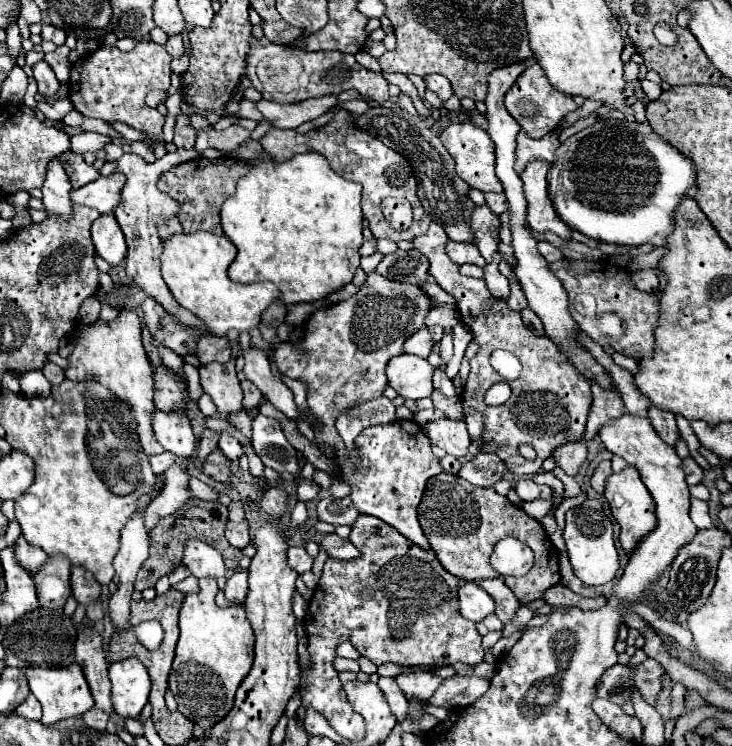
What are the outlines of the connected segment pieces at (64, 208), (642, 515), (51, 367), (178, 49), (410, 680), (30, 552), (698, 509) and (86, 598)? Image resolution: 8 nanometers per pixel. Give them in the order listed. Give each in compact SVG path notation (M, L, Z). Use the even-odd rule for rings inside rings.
M51 159L47 165L47 179L43 185L43 199L41 199L45 205L45 213L67 221L73 211L69 191L71 191L71 183L69 183L69 177L65 175L63 165Z
M627 465L623 471L609 475L603 495L609 501L615 521L621 525L621 535L619 535L621 547L627 553L631 553L639 543L639 537L645 537L645 533L649 533L655 527L655 501L651 501L651 495L647 493L647 487L643 485L637 467L633 465Z
M45 363L43 375L49 379L51 385L59 385L59 383L63 383L63 379L65 379L65 371L63 371L59 365L55 365L55 363Z
M171 35L171 37L167 39L167 43L165 43L165 49L171 53L171 57L179 57L179 55L185 51L181 35Z
M425 671L397 675L397 683L407 699L419 697L419 699L427 701L431 697L431 693L435 693L435 689L441 685L441 681L443 679L437 673L425 673Z
M23 537L17 539L15 557L17 557L17 561L19 561L27 571L31 571L33 575L37 575L39 569L41 569L41 565L47 561L47 553L43 553L43 549L39 549L39 547L29 545Z
M691 499L691 521L697 525L697 529L709 529L709 527L713 527L711 517L709 517L707 501Z
M83 567L71 569L71 589L73 589L73 593L71 593L73 599L81 605L89 605L93 601L99 601L101 595L101 585Z

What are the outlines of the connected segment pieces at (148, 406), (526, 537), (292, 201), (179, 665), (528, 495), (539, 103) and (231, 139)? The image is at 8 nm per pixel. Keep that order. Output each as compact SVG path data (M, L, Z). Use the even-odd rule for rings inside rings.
M121 311L115 321L95 321L91 325L85 325L77 333L75 349L71 353L71 363L67 369L69 379L73 381L95 381L105 385L115 399L127 403L131 407L131 413L137 423L137 433L139 433L139 443L145 451L145 455L157 455L163 453L165 449L159 445L155 439L153 427L151 427L151 413L155 409L153 405L153 381L151 381L151 365L147 361L145 349L141 345L141 321L135 313L131 311Z
M441 473L427 481L427 489L419 503L419 523L429 539L441 565L455 577L463 581L491 579L499 577L489 565L489 555L495 543L503 537L517 537L535 551L535 565L525 577L505 577L505 585L519 597L521 603L533 603L549 587L561 581L559 575L559 553L549 541L545 529L539 521L529 517L521 507L509 503L507 497L499 495L491 487L475 487L453 473Z
M301 153L283 163L273 159L257 161L247 175L237 181L235 195L227 197L221 207L223 233L237 247L237 257L229 265L229 277L237 283L273 281L281 291L285 305L317 301L353 279L359 267L359 245L363 243L361 185L337 175L319 153Z
M199 579L199 593L187 593L179 611L179 629L181 637L177 643L175 651L175 661L173 669L169 675L169 689L175 695L179 703L179 711L191 719L193 723L201 725L203 729L211 727L215 721L221 721L225 713L233 705L233 695L237 691L237 685L245 679L247 671L253 665L253 629L245 617L243 607L231 607L231 609L221 609L215 605L215 595L219 587L217 581L211 579Z
M519 479L515 485L517 495L521 501L533 501L533 499L553 499L553 489L549 485L537 485L531 479Z
M537 63L529 65L523 71L523 75L519 75L519 79L515 81L515 85L507 91L507 95L505 95L505 107L515 117L515 121L521 125L521 129L527 131L527 135L531 139L541 139L543 135L555 131L557 125L565 119L567 113L579 109L579 105L575 105L575 101L573 101L571 95L557 91L549 83L549 79L545 77L545 71Z
M231 125L229 129L223 131L215 131L213 127L207 129L207 133L197 133L197 143L195 143L195 151L201 153L207 147L215 147L219 151L229 151L235 153L241 145L241 141L245 141L249 137L249 131L239 127L239 125Z

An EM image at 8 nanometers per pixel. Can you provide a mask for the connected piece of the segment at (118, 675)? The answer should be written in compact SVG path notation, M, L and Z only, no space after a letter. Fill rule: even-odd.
M125 659L111 663L109 667L111 679L111 697L115 713L123 719L137 719L141 709L149 699L151 679L147 669L139 659Z

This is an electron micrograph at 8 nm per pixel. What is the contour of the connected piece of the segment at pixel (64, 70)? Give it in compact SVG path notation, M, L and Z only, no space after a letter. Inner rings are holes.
M61 45L61 47L57 47L57 51L45 55L45 61L51 65L51 69L55 71L57 79L61 83L69 83L69 75L71 75L71 63L69 63L67 55L69 55L67 45Z

